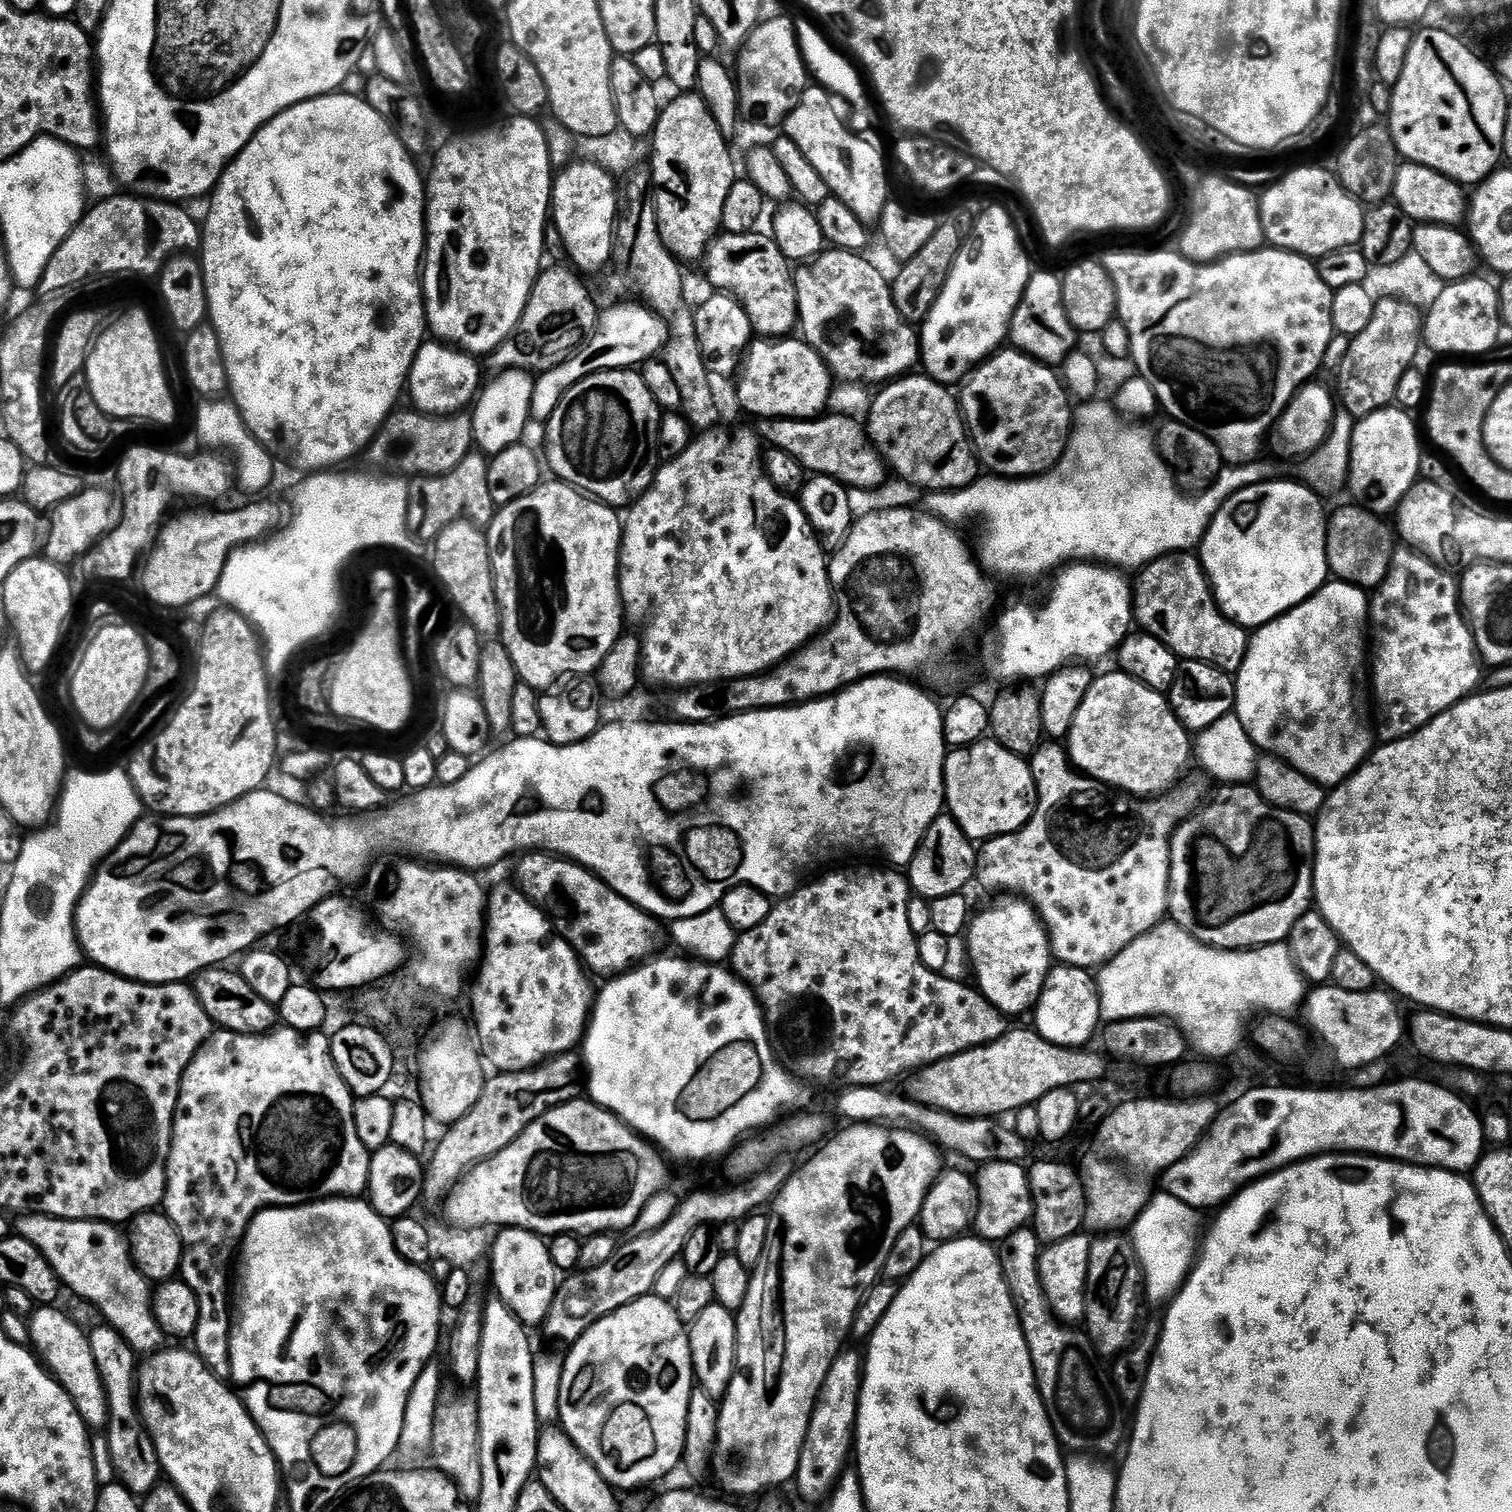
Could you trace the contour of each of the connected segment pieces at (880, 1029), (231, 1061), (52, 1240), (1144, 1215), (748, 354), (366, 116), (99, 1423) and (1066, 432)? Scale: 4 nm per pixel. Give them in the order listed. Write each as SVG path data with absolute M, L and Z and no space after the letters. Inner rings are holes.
M856 868L853 872L832 872L813 884L801 883L800 887L790 896L785 896L779 902L773 903L770 914L757 928L749 932L739 933L736 945L730 957L730 968L745 984L760 1002L764 1014L764 1022L768 1026L768 1039L772 1041L772 1050L777 1060L792 1073L793 1076L804 1082L828 1084L833 1080L837 1089L870 1088L887 1085L887 1080L900 1067L919 1069L926 1064L932 1064L947 1056L965 1052L967 1048L977 1048L997 1040L1009 1031L1005 1013L980 995L975 987L967 988L956 980L947 980L947 975L929 971L920 963L916 955L917 937L913 935L910 924L907 922L907 906L910 899L910 885L899 871L875 872L872 868Z
M277 1026L271 1031L251 1036L237 1032L213 1031L211 1038L196 1052L196 1057L186 1066L184 1077L180 1082L180 1093L176 1102L176 1117L172 1123L172 1145L168 1154L168 1181L164 1191L162 1211L170 1218L170 1222L178 1230L184 1243L184 1253L180 1262L179 1279L194 1290L198 1300L198 1324L194 1337L194 1351L200 1361L211 1372L221 1378L231 1377L230 1350L228 1349L228 1329L230 1327L230 1288L224 1283L229 1283L230 1276L223 1272L224 1259L228 1252L224 1249L227 1240L239 1241L244 1235L249 1220L261 1208L273 1206L287 1206L290 1204L303 1204L309 1198L319 1194L324 1198L346 1196L356 1198L368 1187L368 1170L370 1168L370 1153L362 1142L358 1142L358 1134L354 1134L352 1125L352 1106L354 1097L352 1091L346 1086L342 1074L338 1074L338 1066L334 1066L334 1058L330 1054L330 1039L323 1036L323 1031L317 1030L307 1034L296 1032L292 1028Z
M24 1214L15 1221L14 1232L15 1235L26 1238L26 1242L38 1246L46 1262L54 1266L61 1285L89 1300L100 1311L101 1317L132 1347L133 1352L151 1354L165 1347L166 1337L152 1313L153 1289L150 1287L150 1281L140 1273L138 1266L133 1262L132 1249L117 1225L105 1224L103 1220L59 1220L53 1216Z
M1157 1192L1157 1196L1153 1200L1151 1197L1132 1221L1130 1239L1136 1249L1136 1257L1140 1260L1142 1288L1147 1299L1149 1296L1152 1300L1168 1302L1179 1292L1198 1255L1197 1213L1169 1192Z
M756 338L743 353L744 365L736 376L736 400L755 418L812 418L825 411L824 403L829 402L828 391L834 385L833 377L821 356L803 339Z
M329 94L295 104L259 128L252 141L230 161L210 193L208 217L202 220L198 259L206 288L207 319L220 343L227 391L232 392L231 403L240 411L254 439L274 450L275 455L285 461L295 462L308 470L323 469L323 464L346 455L356 436L379 425L397 407L396 399L400 392L402 396L405 391L416 352L426 340L422 291L426 184L416 164L417 161L408 155L386 118L382 118L382 114L378 114L378 110L374 110L367 100L356 94Z
M40 1306L35 1310L37 1312L28 1324L28 1336L32 1339L31 1347L35 1355L64 1387L66 1394L70 1394L78 1414L89 1429L103 1429L108 1422L106 1390L102 1386L98 1366L94 1366L94 1354L90 1354L90 1342L85 1329L74 1326L74 1322L70 1322L70 1318L66 1318L66 1314L62 1314L55 1306Z
M1001 347L981 359L971 369L973 372L961 382L958 391L960 419L964 422L964 430L968 434L975 459L979 463L981 460L988 467L989 473L1001 478L1039 476L1047 472L1064 453L1074 423L1074 408L1068 405L1070 396L1065 391L1063 379L1056 372L1052 373L1045 361L1015 347L1007 347Z

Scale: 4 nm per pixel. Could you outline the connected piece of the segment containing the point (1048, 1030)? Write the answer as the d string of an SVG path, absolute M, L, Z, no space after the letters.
M1056 966L1049 971L1044 978L1044 987L1041 988L1039 996L1034 1001L1034 1013L1036 1012L1035 1031L1042 1038L1054 1042L1058 1046L1067 1048L1079 1048L1087 1045L1092 1035L1097 1035L1100 1019L1100 999L1096 994L1096 981L1091 971L1083 968L1069 968L1067 966Z

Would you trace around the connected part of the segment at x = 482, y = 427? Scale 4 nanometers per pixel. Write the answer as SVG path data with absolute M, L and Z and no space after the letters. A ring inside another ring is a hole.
M503 369L496 375L481 392L474 410L470 412L473 443L481 453L488 456L496 455L523 439L527 431L526 422L530 420L534 386L531 373L525 369Z

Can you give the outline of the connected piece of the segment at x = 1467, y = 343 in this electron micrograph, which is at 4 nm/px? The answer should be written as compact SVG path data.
M1469 274L1463 280L1445 283L1442 294L1426 309L1422 320L1422 340L1444 358L1480 358L1500 340L1500 289L1484 276Z

